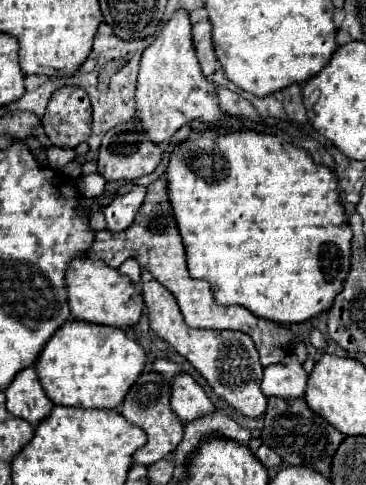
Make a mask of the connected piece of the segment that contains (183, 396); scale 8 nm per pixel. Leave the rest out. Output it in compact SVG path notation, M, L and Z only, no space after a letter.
M180 374L172 382L172 410L182 422L190 422L204 414L212 414L216 408L190 374Z

